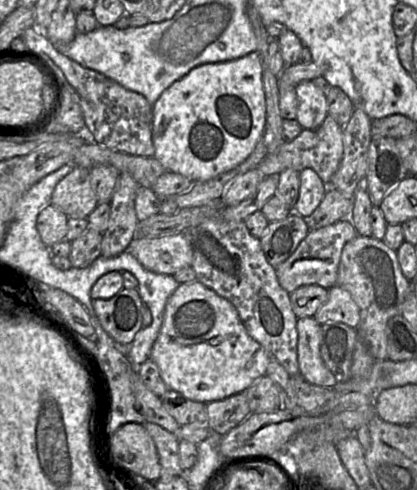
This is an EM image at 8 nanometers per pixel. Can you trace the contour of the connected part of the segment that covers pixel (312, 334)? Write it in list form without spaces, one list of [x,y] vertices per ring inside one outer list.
[[[304,317],[297,320],[296,329],[300,376],[313,385],[333,388],[337,381],[320,354],[321,325],[314,317]]]

